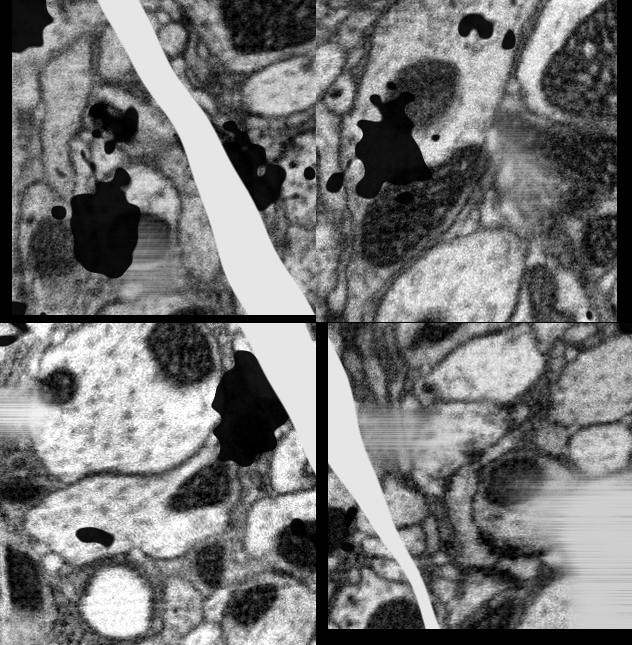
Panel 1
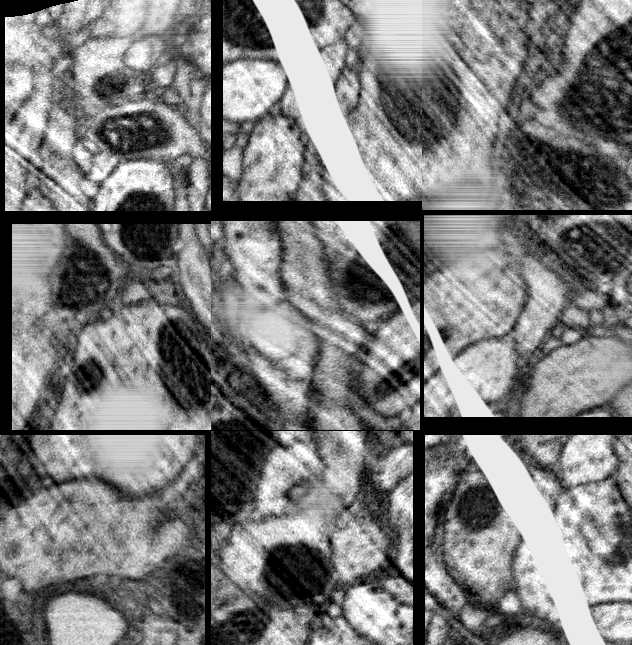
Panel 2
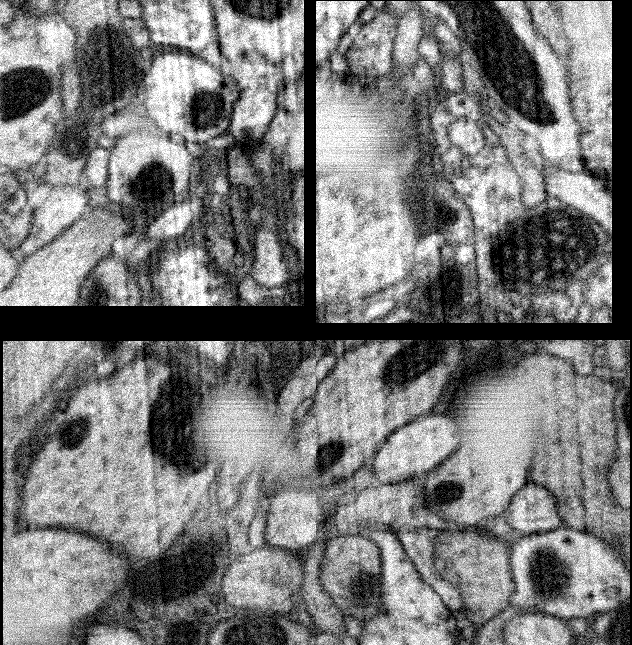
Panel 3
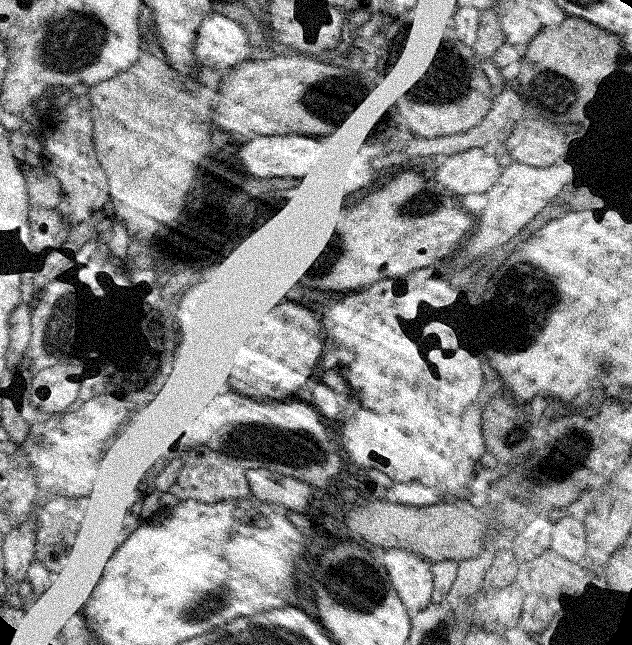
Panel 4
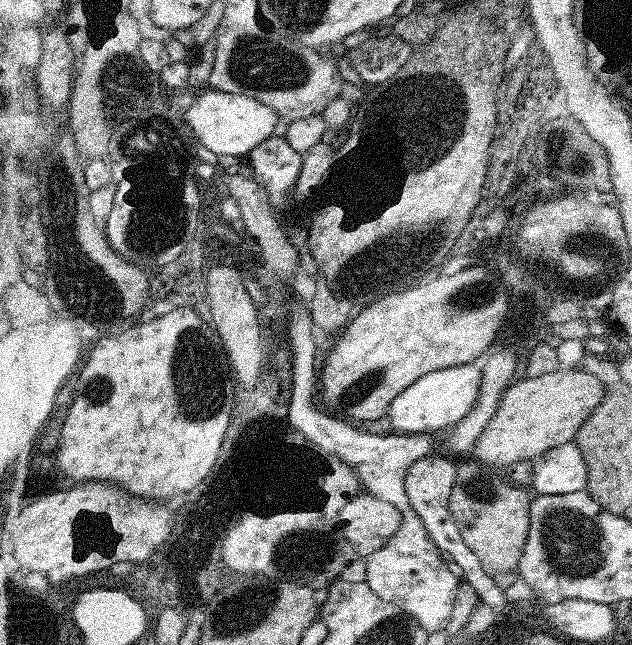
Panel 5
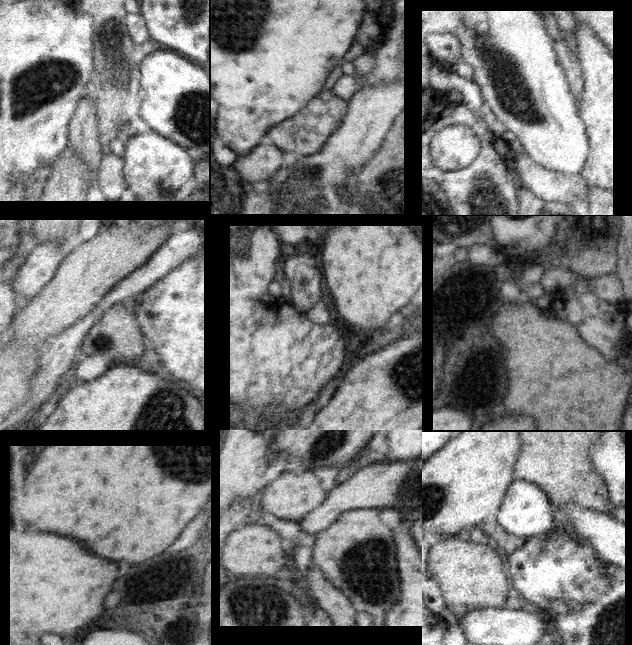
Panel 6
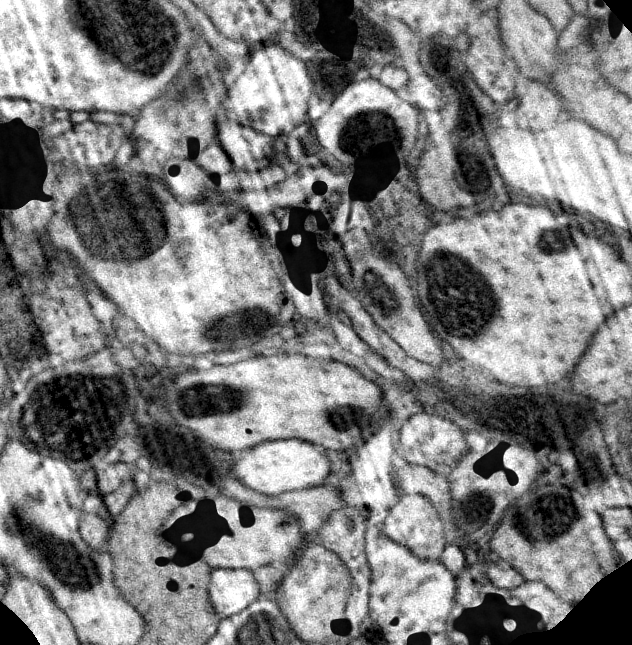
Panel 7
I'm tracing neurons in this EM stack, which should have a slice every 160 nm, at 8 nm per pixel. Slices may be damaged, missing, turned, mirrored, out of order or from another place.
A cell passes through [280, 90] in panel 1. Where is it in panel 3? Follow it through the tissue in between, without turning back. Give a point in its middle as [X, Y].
[184, 95]

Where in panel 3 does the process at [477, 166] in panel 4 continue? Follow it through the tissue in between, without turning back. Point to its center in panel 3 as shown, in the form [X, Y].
[295, 520]

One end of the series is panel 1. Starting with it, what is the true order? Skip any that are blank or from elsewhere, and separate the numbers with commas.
1, 2, 5, 7, 3, 6, 4

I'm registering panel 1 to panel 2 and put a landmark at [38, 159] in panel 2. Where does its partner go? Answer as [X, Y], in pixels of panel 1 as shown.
[43, 158]

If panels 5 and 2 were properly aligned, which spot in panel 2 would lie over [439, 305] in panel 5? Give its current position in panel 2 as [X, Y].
[464, 296]

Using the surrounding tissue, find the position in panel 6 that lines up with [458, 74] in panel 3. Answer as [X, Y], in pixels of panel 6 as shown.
[456, 89]

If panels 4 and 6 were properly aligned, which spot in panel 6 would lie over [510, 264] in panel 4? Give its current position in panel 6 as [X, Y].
[204, 482]

